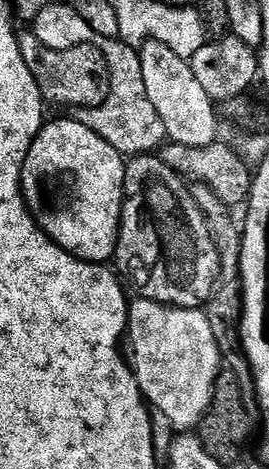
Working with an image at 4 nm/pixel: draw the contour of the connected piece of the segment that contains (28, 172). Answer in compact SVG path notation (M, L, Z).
M70 117L67 118L61 119L60 122L48 121L43 129L39 131L39 135L33 140L33 148L29 148L29 156L25 156L25 164L23 165L23 199L26 200L27 206L31 209L31 214L35 217L39 227L41 227L62 250L69 251L74 258L79 258L83 262L107 264L114 259L115 246L119 243L119 222L123 218L123 185L125 184L127 162L125 161L124 155L119 154L117 148L113 148L113 144L101 140L101 136L97 136L97 132L93 132L85 124L76 122Z

